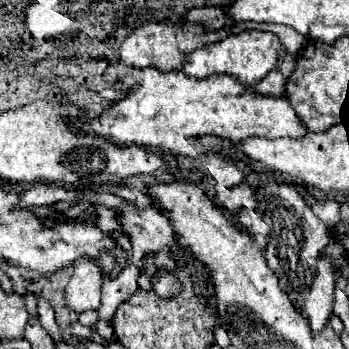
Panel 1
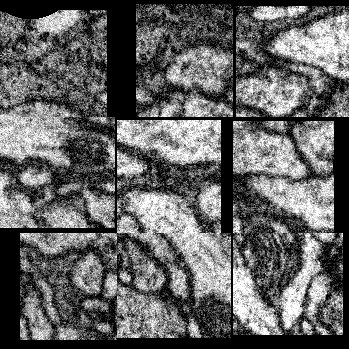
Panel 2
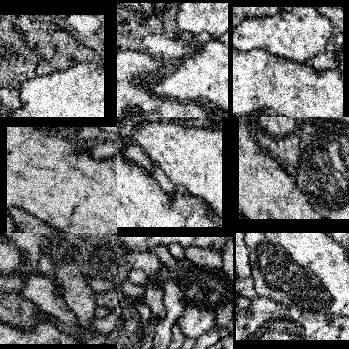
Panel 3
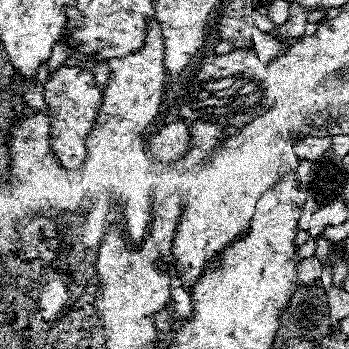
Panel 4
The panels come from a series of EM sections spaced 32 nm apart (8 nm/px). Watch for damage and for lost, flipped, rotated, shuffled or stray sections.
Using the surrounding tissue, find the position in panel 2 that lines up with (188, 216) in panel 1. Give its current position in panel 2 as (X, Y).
(165, 224)

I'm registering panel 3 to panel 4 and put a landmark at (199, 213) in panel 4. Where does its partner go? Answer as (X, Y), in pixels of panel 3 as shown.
(183, 140)

